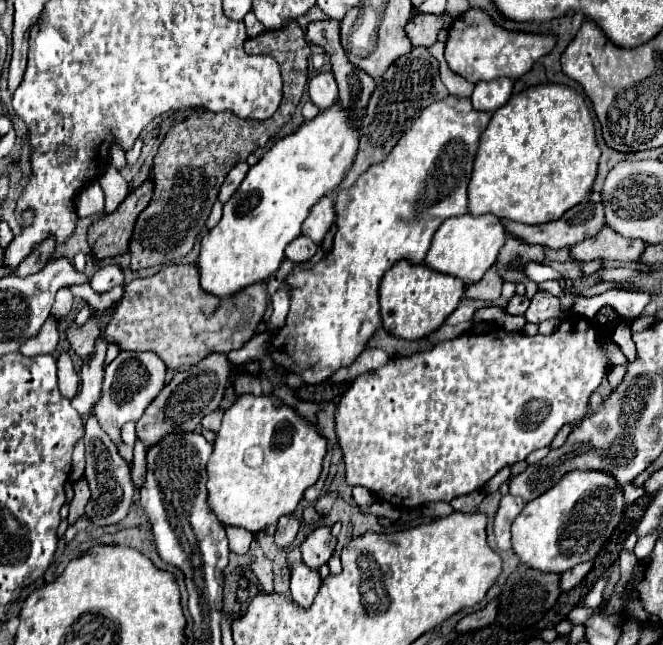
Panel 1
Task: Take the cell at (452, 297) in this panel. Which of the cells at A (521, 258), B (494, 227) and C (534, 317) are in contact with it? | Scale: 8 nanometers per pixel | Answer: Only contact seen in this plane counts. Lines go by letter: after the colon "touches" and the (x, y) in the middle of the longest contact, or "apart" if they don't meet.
A: apart
B: touches (444, 273)
C: apart

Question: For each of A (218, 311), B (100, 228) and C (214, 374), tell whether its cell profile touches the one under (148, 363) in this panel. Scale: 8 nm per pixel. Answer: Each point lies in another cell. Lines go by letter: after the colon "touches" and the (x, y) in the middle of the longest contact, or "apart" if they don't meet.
A: touches (148, 350)
B: apart
C: touches (150, 403)

